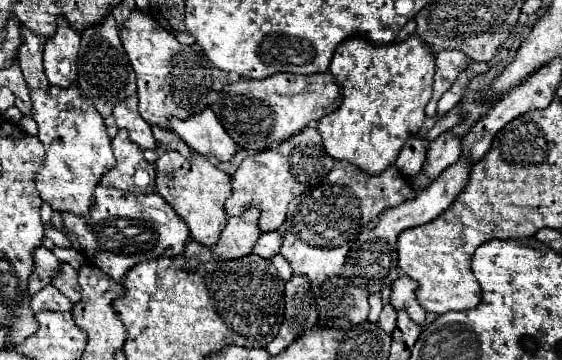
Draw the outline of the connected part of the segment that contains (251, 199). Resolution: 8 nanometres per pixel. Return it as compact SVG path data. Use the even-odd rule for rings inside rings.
M306 128L294 134L290 140L276 148L246 156L232 174L232 196L226 200L226 212L240 216L246 208L256 206L262 210L262 232L278 230L286 220L286 208L298 194L316 188L334 166L334 158L328 158L322 138L316 128Z

